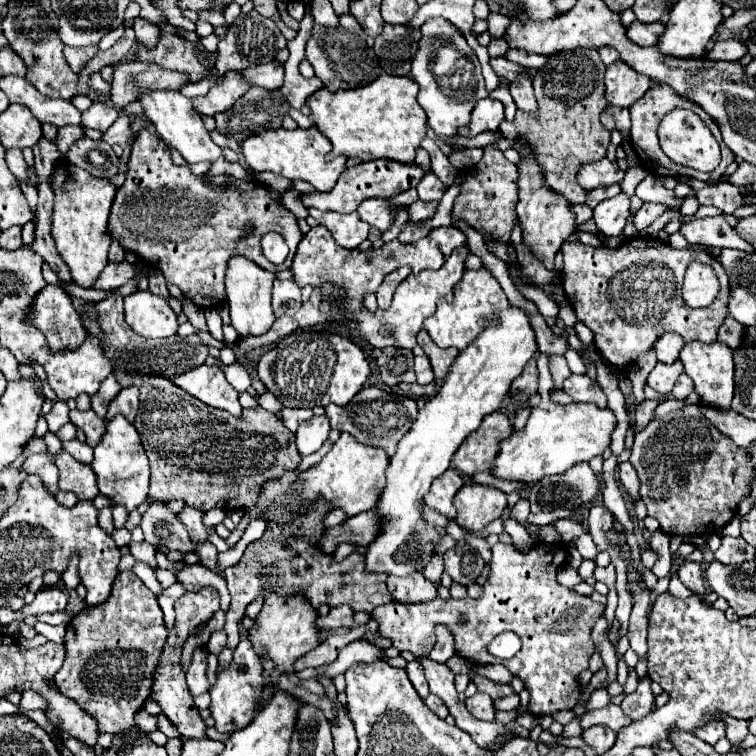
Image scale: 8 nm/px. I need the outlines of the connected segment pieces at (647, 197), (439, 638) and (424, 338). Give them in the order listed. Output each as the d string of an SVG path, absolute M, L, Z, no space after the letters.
M650 173L644 181L638 183L636 195L638 195L642 201L662 203L662 205L666 205L666 207L680 207L680 205L682 205L682 199L676 199L674 191L664 189L662 179L656 177L656 175L652 175L652 173Z
M436 625L436 645L430 651L430 657L438 663L446 663L454 653L454 635L446 625Z
M422 329L418 333L418 345L424 349L424 353L428 355L430 363L432 363L432 371L434 371L434 377L436 381L444 381L452 363L456 361L458 357L458 349L440 349L432 339L430 335Z

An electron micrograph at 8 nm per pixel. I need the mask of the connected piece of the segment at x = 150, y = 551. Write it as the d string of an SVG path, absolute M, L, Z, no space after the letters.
M130 541L128 547L130 547L130 553L132 553L136 560L145 561L154 570L157 568L155 547L145 541L141 543Z

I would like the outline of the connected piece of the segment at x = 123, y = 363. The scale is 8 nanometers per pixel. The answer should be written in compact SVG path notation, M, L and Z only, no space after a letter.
M108 291L108 297L102 301L92 303L96 305L96 321L88 317L88 313L82 313L82 323L88 333L88 337L98 339L104 355L114 367L126 369L126 373L148 373L148 375L158 375L158 377L176 377L180 373L186 373L188 369L200 367L208 355L208 347L200 341L198 335L188 335L188 337L178 337L172 335L162 341L152 341L136 335L126 323L124 323L124 309L122 309L122 297L116 291Z

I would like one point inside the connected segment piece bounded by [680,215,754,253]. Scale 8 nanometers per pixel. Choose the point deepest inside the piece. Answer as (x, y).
(714, 231)

